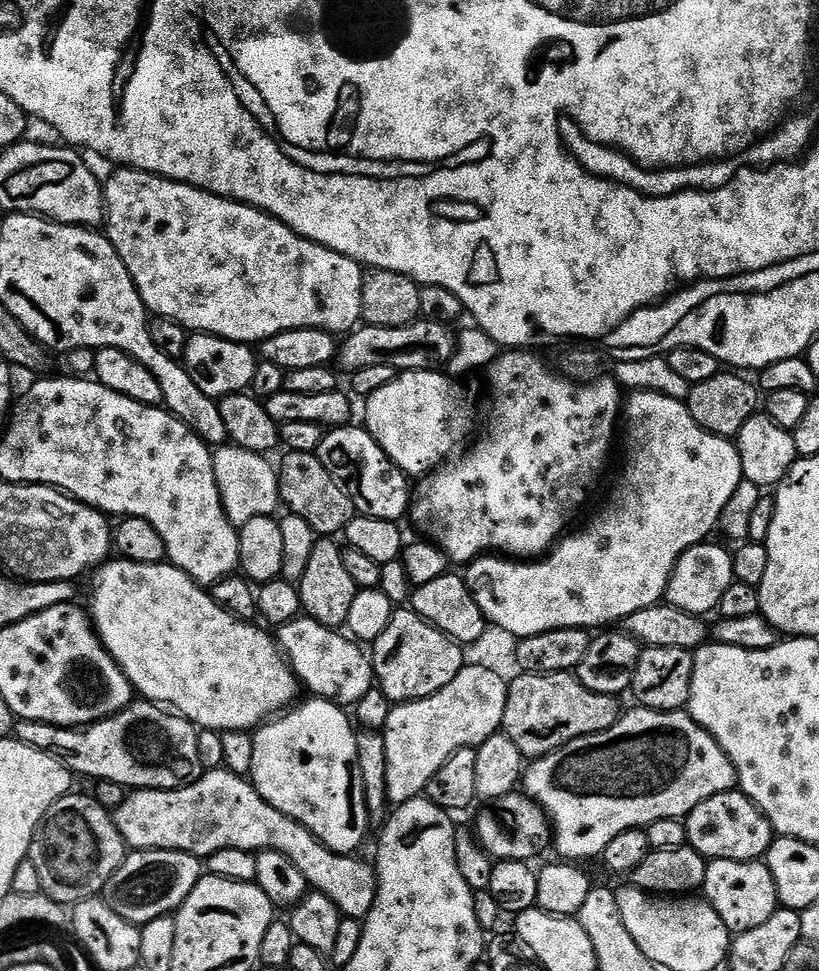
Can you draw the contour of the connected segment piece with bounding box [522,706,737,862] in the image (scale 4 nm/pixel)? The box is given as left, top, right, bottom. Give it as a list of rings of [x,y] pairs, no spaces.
[[[639,706],[633,707],[633,709],[633,712],[625,711],[621,715],[620,720],[614,726],[610,726],[610,730],[606,730],[602,734],[583,736],[566,746],[562,746],[558,750],[554,750],[549,756],[533,759],[523,773],[523,791],[531,800],[535,800],[536,803],[544,807],[544,812],[548,815],[554,833],[554,848],[557,848],[564,855],[561,857],[565,861],[584,862],[580,860],[588,860],[591,856],[596,856],[596,858],[603,857],[606,846],[610,846],[610,841],[618,838],[618,834],[622,834],[631,828],[647,829],[648,825],[658,822],[662,818],[678,820],[687,817],[688,813],[693,812],[698,805],[706,802],[706,798],[714,798],[714,794],[731,792],[737,787],[736,771],[730,762],[730,758],[724,753],[722,746],[718,746],[718,742],[713,736],[697,720],[693,720],[687,711],[656,712],[653,708],[642,708]]]

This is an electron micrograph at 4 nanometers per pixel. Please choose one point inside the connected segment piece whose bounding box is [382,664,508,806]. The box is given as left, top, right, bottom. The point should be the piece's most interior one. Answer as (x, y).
(420, 735)

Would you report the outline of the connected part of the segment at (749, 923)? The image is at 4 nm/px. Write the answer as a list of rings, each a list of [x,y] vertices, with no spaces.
[[[755,860],[711,861],[706,870],[702,892],[732,934],[762,926],[762,922],[767,922],[780,904],[767,863]]]

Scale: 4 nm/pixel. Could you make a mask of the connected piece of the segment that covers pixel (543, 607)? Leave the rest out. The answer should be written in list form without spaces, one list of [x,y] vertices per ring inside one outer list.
[[[632,392],[622,404],[622,432],[628,435],[628,457],[624,460],[624,473],[620,476],[620,486],[613,490],[608,505],[592,520],[592,526],[584,528],[581,532],[565,535],[547,554],[539,558],[505,558],[500,554],[485,554],[478,560],[467,565],[463,573],[466,586],[470,594],[474,594],[474,602],[478,602],[478,610],[482,610],[489,625],[501,627],[509,631],[517,638],[542,634],[550,630],[562,630],[563,628],[599,629],[601,626],[612,626],[615,622],[623,622],[627,616],[634,614],[643,608],[649,608],[652,604],[661,603],[665,599],[668,590],[668,580],[672,577],[672,571],[676,565],[676,559],[688,548],[695,544],[705,543],[712,531],[716,532],[720,523],[720,516],[726,510],[727,503],[734,497],[735,491],[741,481],[744,480],[744,471],[740,461],[740,449],[731,439],[723,436],[715,436],[707,432],[690,414],[687,403],[675,400],[669,396],[663,396],[657,392]]]

